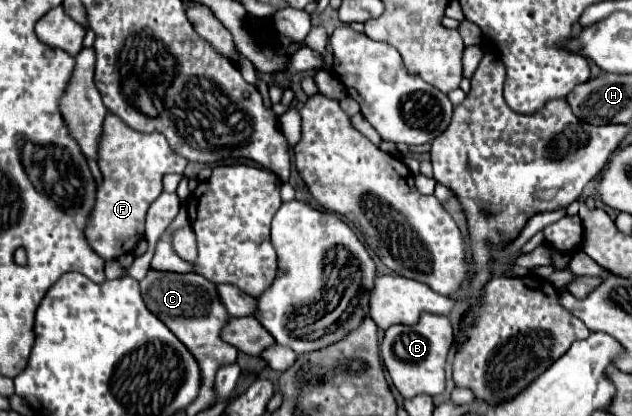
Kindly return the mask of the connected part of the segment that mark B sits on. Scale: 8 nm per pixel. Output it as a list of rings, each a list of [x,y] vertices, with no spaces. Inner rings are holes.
[[[423,313],[417,325],[393,325],[385,331],[381,343],[383,363],[393,379],[393,385],[405,399],[413,399],[421,393],[441,395],[445,391],[445,361],[453,347],[455,331],[449,317]]]

